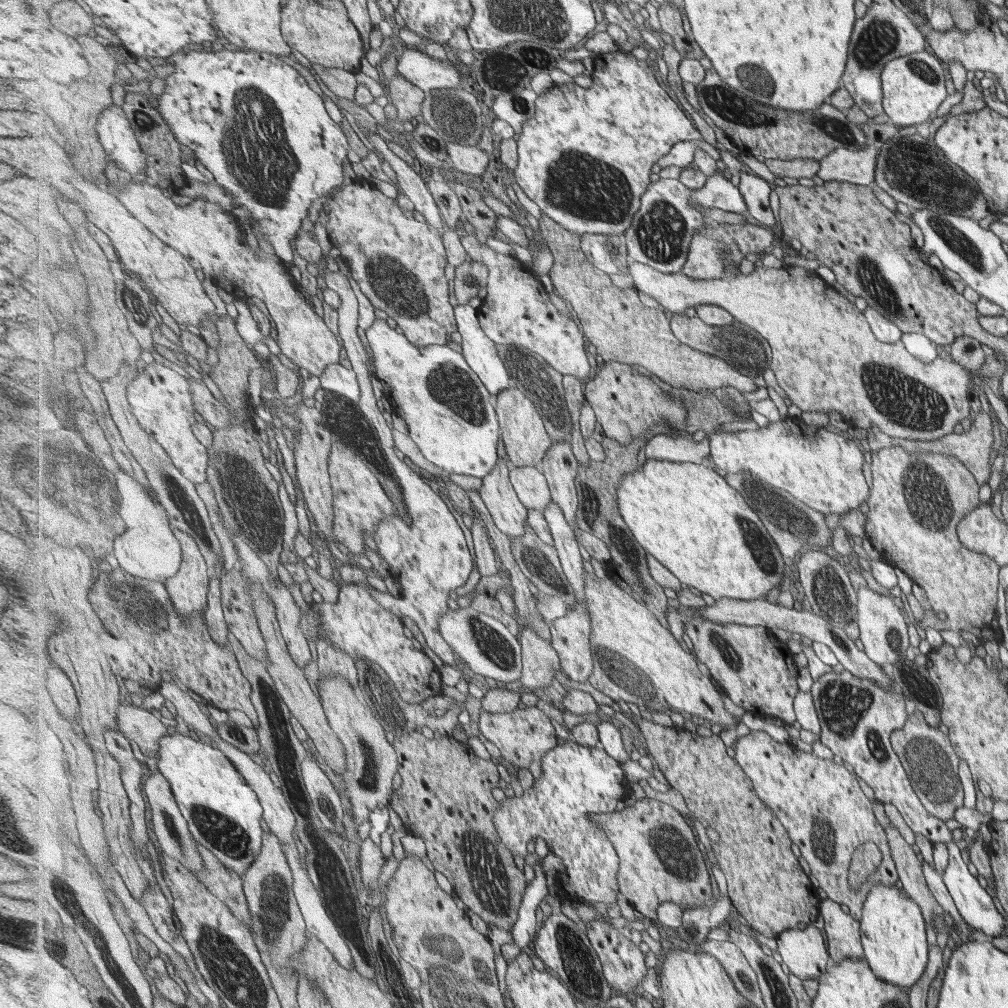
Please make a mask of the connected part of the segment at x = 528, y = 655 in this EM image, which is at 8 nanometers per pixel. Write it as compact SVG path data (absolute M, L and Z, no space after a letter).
M525 627L519 638L524 662L524 675L520 681L539 693L556 681L557 670L565 674L563 660L553 640L546 640L534 628Z

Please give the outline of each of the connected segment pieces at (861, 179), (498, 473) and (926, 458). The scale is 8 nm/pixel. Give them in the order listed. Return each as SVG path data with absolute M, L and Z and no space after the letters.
M872 141L858 151L838 149L823 158L819 176L824 181L872 186L877 180L878 160L880 148Z
M500 458L499 464L495 467L495 471L488 474L483 480L481 487L481 495L486 504L489 506L496 524L510 537L524 537L528 534L528 507L522 502L514 483L511 480L511 470L513 464L508 459Z
M893 446L888 448L882 448L878 452L872 452L873 463L871 467L873 469L873 482L872 482L872 498L868 499L870 512L867 517L867 534L868 538L873 543L873 546L882 554L883 560L892 564L900 570L904 570L906 574L916 582L920 588L924 588L926 591L926 598L932 606L931 611L924 612L924 618L919 622L916 622L915 626L926 630L926 628L935 628L938 631L963 631L973 633L977 637L982 639L982 642L987 640L996 640L1001 643L1002 632L998 628L998 620L996 620L996 592L998 592L998 581L1000 581L1000 566L996 564L992 557L986 556L982 553L977 553L969 549L963 544L963 541L959 539L958 526L959 522L970 511L976 510L980 500L978 500L978 482L975 480L974 474L971 470L965 468L960 460L957 460L954 455L946 455L939 453L910 453L900 446Z

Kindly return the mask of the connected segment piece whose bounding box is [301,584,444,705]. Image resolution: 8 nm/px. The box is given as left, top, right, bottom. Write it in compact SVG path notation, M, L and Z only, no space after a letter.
M366 584L343 585L339 600L335 604L323 601L308 606L308 610L301 610L304 619L304 632L310 640L318 641L322 638L322 627L318 623L319 613L324 613L322 624L326 630L326 640L332 642L338 650L346 650L352 658L358 660L374 660L388 673L402 694L405 701L420 705L432 696L444 694L444 682L438 664L422 650L416 648L414 640L408 638L406 626L400 616L386 610L367 590Z

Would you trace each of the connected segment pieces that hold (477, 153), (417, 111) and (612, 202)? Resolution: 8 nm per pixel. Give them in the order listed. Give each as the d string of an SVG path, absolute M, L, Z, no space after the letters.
M455 138L445 145L457 171L473 179L483 176L486 168L490 166L490 152L478 147L478 144L474 146L459 144Z
M399 73L389 84L391 102L399 108L398 118L410 121L422 115L428 93Z
M612 51L602 53L596 59L596 72L593 74L593 85L583 88L576 83L558 84L550 92L546 92L539 96L537 100L537 116L524 124L524 130L519 139L520 163L516 167L514 178L520 182L520 186L524 188L529 197L536 201L545 214L549 214L554 220L562 223L564 227L578 233L583 234L617 234L623 235L634 224L636 213L643 206L644 195L648 194L648 188L652 186L652 168L654 164L659 163L664 156L672 154L672 149L676 144L690 140L704 140L702 132L698 130L694 120L688 112L680 105L679 101L673 96L671 91L656 78L654 67L639 59L634 51Z

